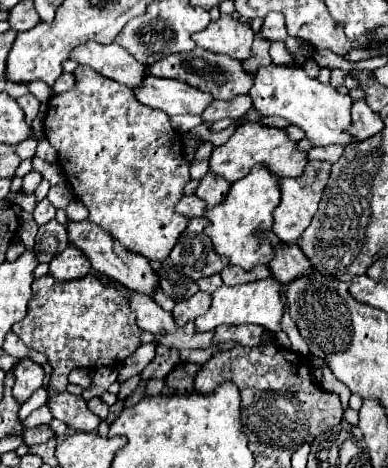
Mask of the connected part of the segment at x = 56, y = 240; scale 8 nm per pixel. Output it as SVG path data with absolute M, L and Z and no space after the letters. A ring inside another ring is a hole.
M56 219L40 226L36 235L36 245L34 245L34 253L36 253L38 263L52 261L52 257L58 255L66 245L68 245L66 229Z

